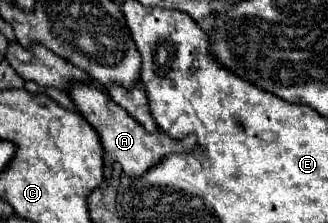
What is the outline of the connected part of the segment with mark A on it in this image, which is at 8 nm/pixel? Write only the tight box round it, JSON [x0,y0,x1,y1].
[70,83,197,180]

